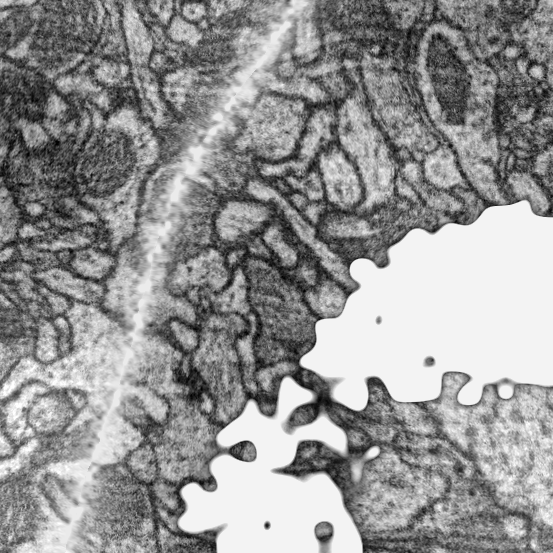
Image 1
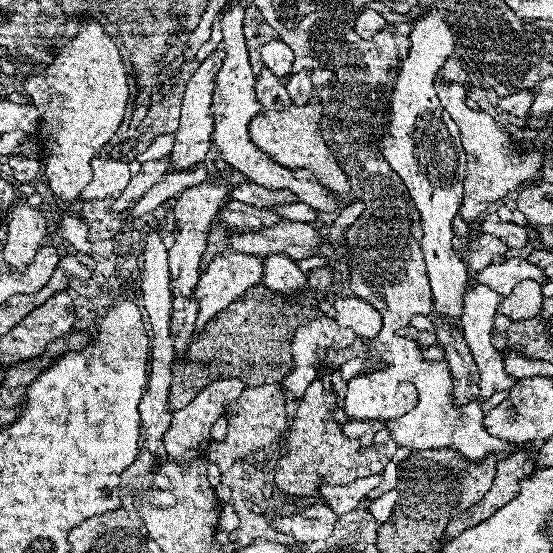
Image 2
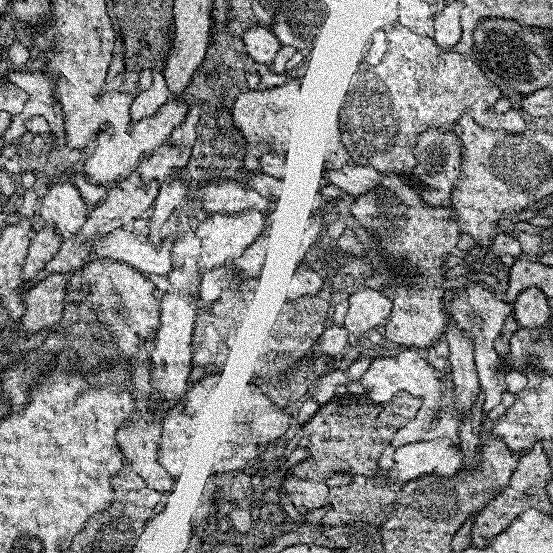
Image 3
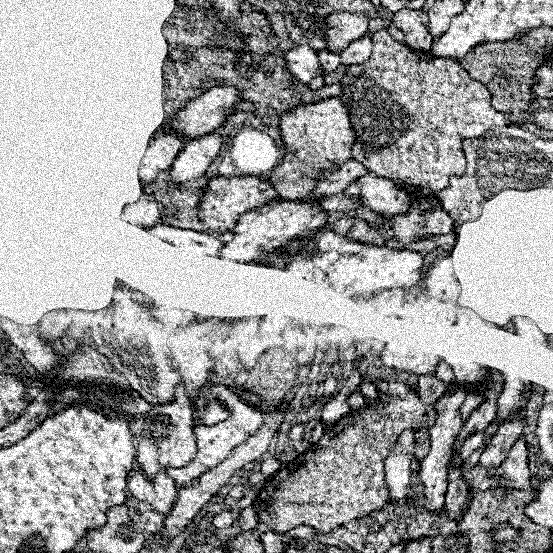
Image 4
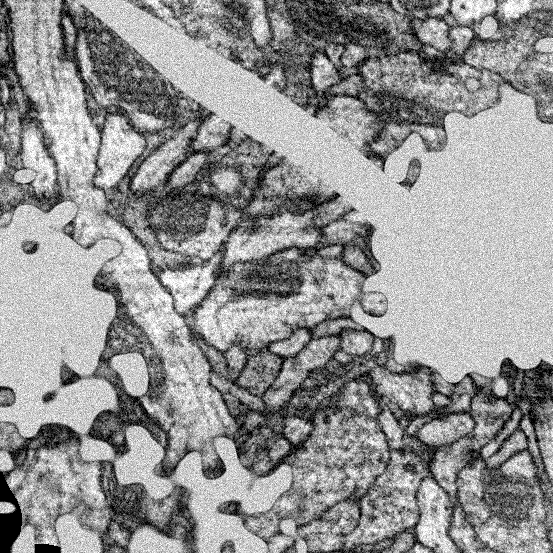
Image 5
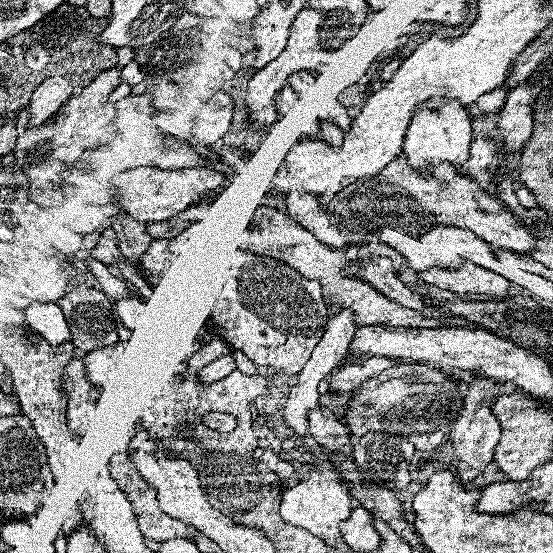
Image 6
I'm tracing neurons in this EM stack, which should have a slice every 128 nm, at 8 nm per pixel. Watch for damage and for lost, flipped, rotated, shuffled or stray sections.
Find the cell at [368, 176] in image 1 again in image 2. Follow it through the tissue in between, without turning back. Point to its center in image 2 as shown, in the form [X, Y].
[193, 136]

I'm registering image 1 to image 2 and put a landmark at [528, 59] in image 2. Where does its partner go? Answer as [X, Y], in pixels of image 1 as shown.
[25, 48]

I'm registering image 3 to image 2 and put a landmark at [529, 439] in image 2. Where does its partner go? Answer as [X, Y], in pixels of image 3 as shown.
[538, 451]

